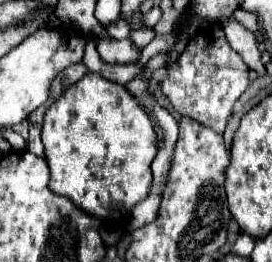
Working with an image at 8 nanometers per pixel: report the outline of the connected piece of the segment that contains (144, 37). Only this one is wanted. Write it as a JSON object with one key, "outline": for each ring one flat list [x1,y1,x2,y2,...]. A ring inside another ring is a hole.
{"outline":[[135,29,135,31,131,31,131,41,133,41,139,49,143,49,153,37,155,37,155,31,149,31,149,29]]}

